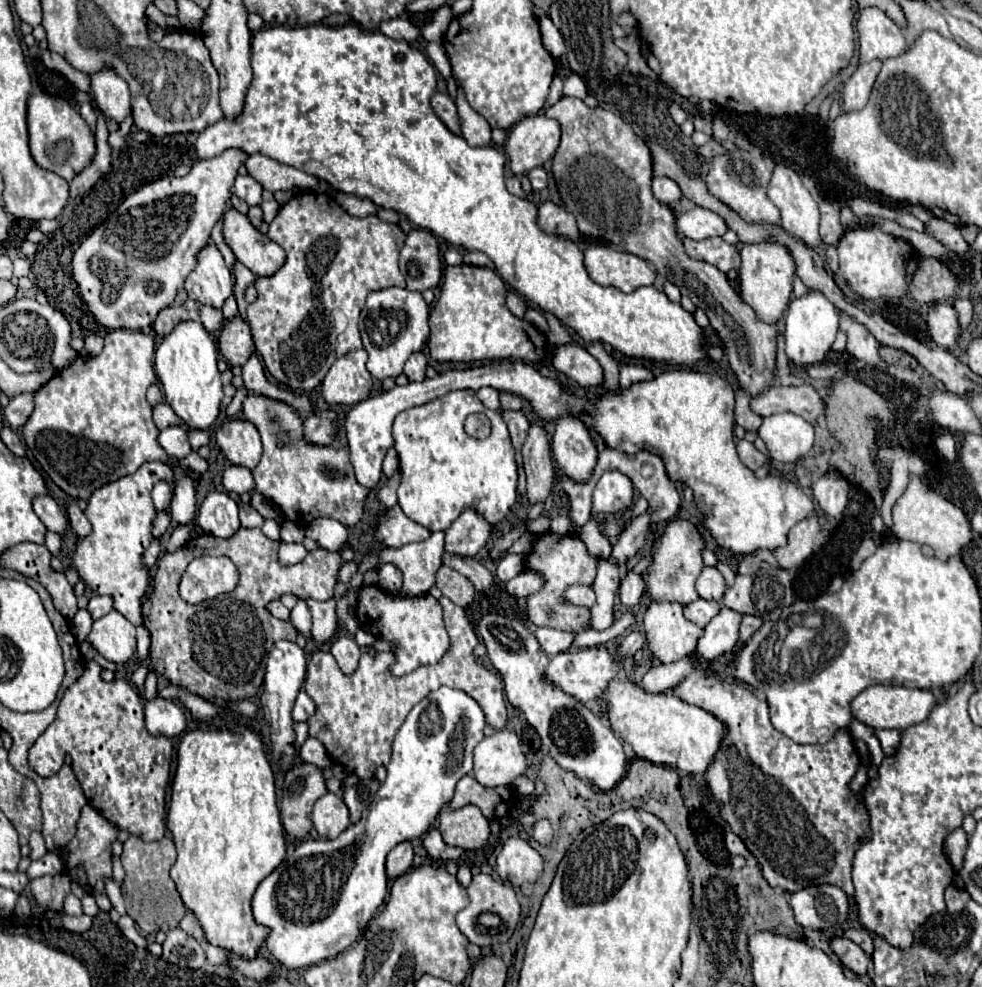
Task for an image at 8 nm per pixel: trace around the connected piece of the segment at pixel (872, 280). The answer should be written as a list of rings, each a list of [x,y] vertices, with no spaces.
[[[861,226],[855,230],[847,230],[839,240],[837,250],[839,250],[839,274],[865,300],[877,300],[883,296],[895,298],[907,296],[911,278],[919,266],[919,254],[907,240],[885,234],[879,228]]]

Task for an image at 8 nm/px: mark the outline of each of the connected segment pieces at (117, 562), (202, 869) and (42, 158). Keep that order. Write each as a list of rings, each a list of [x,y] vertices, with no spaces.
[[[147,462],[135,474],[123,476],[111,484],[95,490],[87,502],[85,516],[93,530],[77,544],[73,554],[81,582],[93,594],[109,594],[113,608],[121,612],[131,624],[141,624],[141,600],[149,590],[151,574],[143,564],[143,552],[149,548],[153,536],[155,506],[151,502],[151,490],[155,482],[173,482],[173,468],[163,462]]]
[[[223,726],[215,732],[195,730],[181,738],[177,748],[177,770],[171,786],[171,802],[167,828],[177,846],[177,862],[171,868],[171,878],[185,906],[199,918],[205,936],[211,944],[243,952],[243,958],[255,958],[267,938],[263,926],[255,926],[251,918],[251,894],[255,886],[279,866],[285,858],[285,832],[279,818],[273,772],[267,762],[261,736],[249,726]]]
[[[33,94],[27,108],[29,124],[29,146],[33,160],[65,180],[73,180],[83,168],[87,168],[95,156],[95,132],[81,118],[77,108],[73,108],[65,98],[53,98],[47,94]]]

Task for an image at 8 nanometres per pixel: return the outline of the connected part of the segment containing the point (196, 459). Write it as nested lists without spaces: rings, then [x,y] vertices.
[[[191,452],[187,458],[179,460],[177,466],[183,468],[183,470],[189,468],[189,470],[195,470],[195,472],[205,472],[205,470],[207,470],[207,462],[205,462],[197,452]]]

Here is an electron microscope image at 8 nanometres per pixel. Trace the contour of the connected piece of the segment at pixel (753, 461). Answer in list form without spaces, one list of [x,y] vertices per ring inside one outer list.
[[[737,440],[737,452],[739,452],[739,458],[741,462],[751,468],[751,470],[757,470],[759,466],[765,464],[765,456],[753,446],[753,442],[747,442],[747,440]]]

